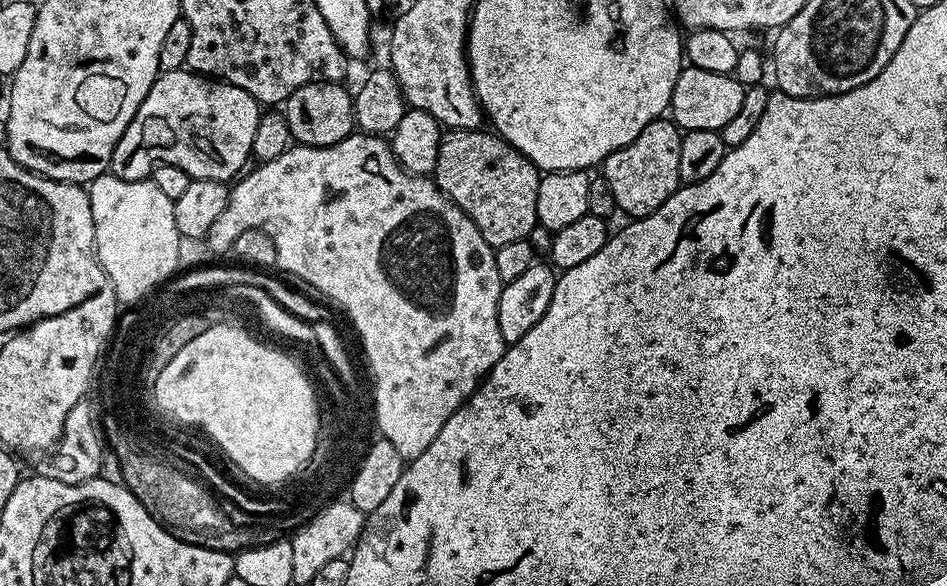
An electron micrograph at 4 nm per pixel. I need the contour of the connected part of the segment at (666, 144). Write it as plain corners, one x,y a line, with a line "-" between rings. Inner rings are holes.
671,119
652,120
631,142
614,150
614,154
604,159
602,179
610,186
617,209
621,213
624,211
628,218
649,216
681,187
678,174
678,150
682,150
681,135
681,129

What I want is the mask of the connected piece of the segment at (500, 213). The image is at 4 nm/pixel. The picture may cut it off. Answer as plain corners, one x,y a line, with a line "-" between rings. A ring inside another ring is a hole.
448,130
440,137
434,179
440,191
451,198
478,226
493,250
506,242
527,240
538,227
539,168
510,146
495,131

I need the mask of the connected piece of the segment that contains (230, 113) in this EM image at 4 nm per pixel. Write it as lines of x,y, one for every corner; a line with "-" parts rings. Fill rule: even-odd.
181,70
161,72
150,86
142,106
134,114
130,126
118,138
112,155
111,175
124,180
146,180
158,164
178,166
194,180
231,181
245,171
254,146
254,130
262,115
262,105
250,93
223,80
201,76
199,72

